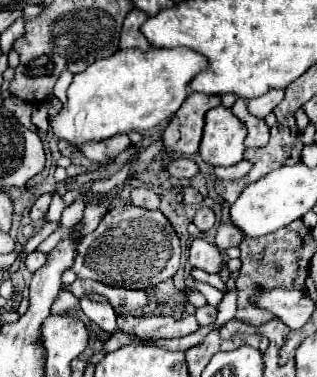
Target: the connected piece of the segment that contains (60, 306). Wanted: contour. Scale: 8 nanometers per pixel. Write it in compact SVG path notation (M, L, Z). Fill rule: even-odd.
M62 291L60 295L58 295L58 299L54 301L54 307L52 307L52 313L56 315L62 315L64 311L68 311L68 309L72 309L74 305L78 305L78 299L74 299L72 295L68 295L68 291Z

